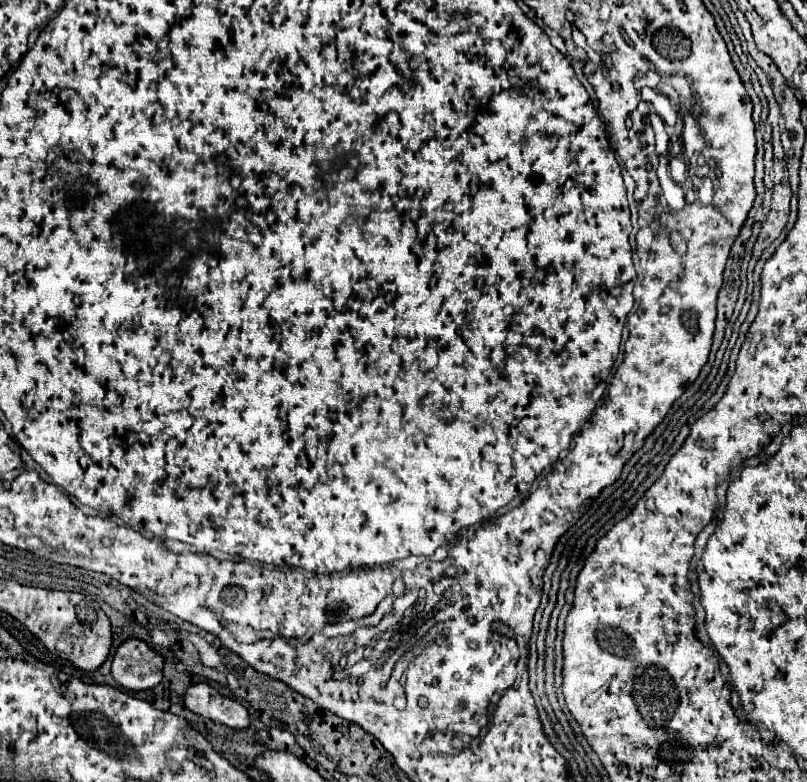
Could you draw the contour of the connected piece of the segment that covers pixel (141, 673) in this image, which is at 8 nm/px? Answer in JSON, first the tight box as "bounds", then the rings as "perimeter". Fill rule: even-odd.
{"bounds":[111,638,163,690],"perimeter":[[[129,638],[117,648],[111,664],[111,674],[117,684],[127,690],[151,690],[163,678],[163,664],[163,656],[152,650],[147,642]]]}

